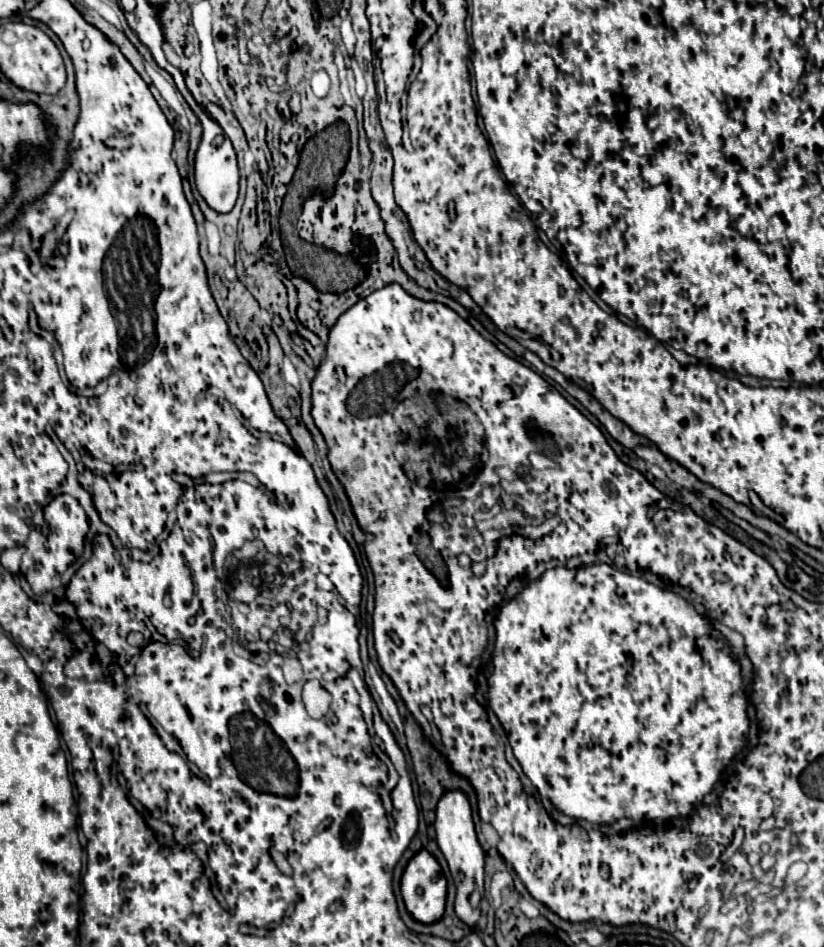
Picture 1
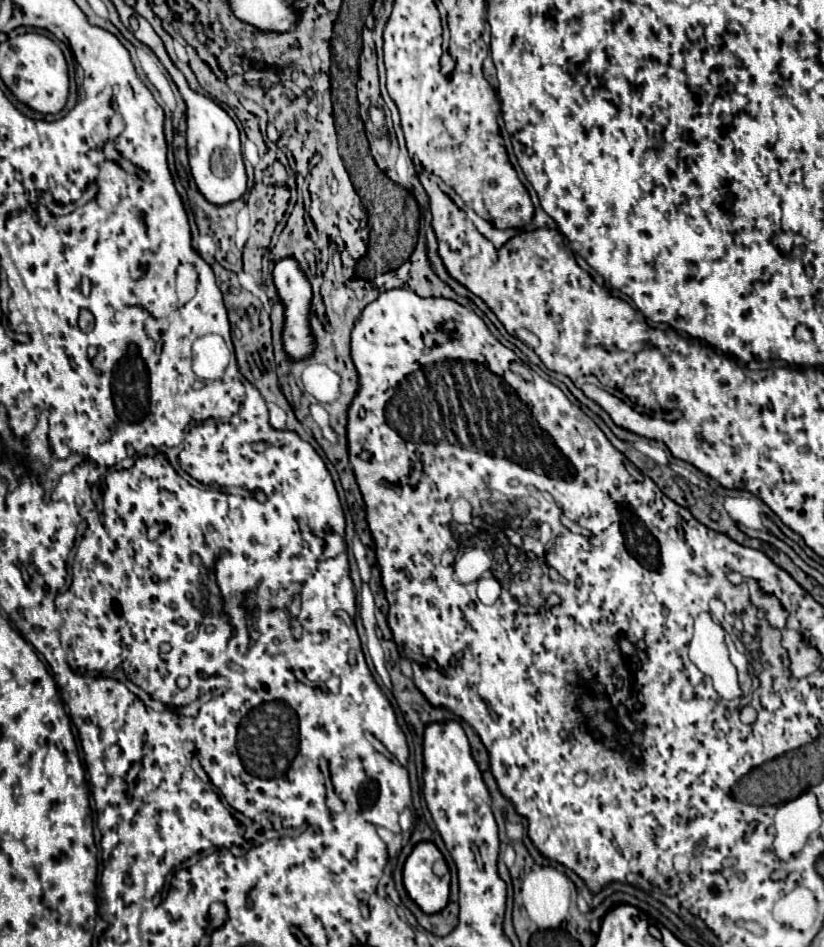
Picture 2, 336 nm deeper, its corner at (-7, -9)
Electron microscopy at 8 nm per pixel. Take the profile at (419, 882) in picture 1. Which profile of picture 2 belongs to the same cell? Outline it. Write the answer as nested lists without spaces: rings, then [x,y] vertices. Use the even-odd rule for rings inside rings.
[[[419,842],[403,868],[403,882],[409,896],[427,914],[443,910],[449,900],[449,874],[437,876],[433,872],[433,864],[439,858],[441,852],[433,842]]]

